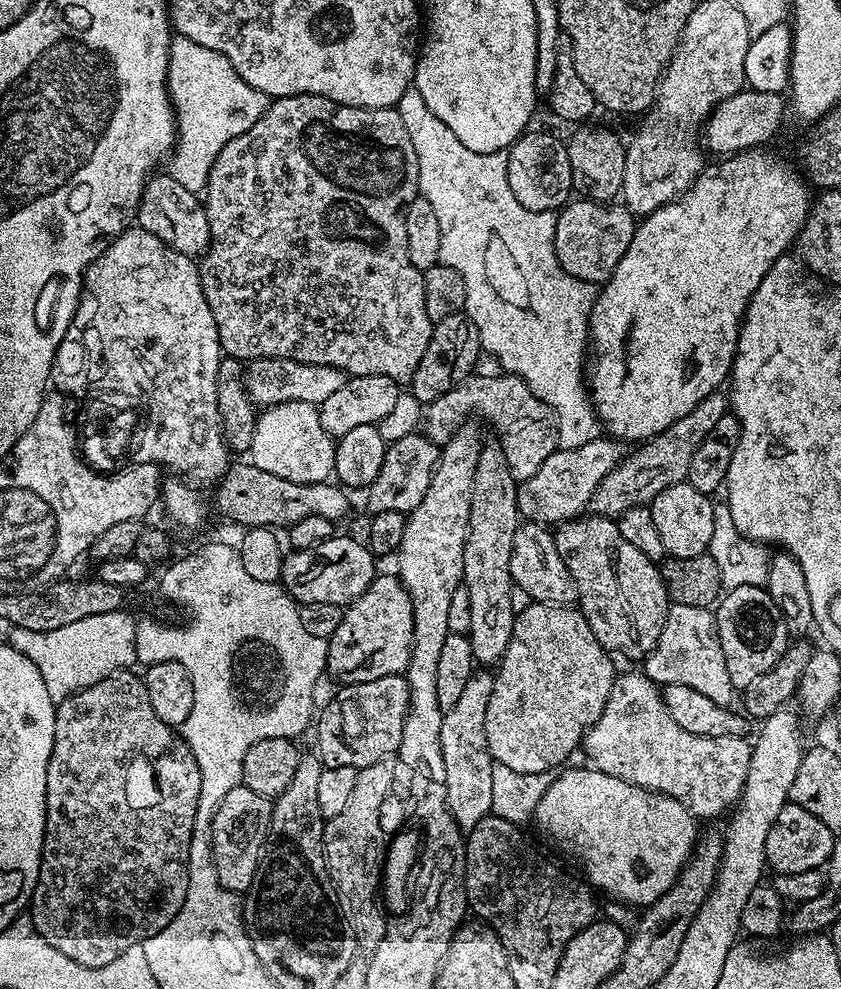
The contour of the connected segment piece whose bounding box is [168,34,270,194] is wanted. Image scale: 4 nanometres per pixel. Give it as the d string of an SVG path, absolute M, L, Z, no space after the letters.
M179 34L173 35L168 45L168 98L176 114L176 142L170 153L170 173L175 181L186 186L186 190L197 194L207 189L208 175L222 146L232 138L238 138L238 134L246 134L246 130L262 118L270 103L269 97L250 87L218 50L206 50L206 46L198 46L198 42L190 42L190 38Z

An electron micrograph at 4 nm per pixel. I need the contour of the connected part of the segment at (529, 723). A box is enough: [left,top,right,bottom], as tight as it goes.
[486,602,618,774]

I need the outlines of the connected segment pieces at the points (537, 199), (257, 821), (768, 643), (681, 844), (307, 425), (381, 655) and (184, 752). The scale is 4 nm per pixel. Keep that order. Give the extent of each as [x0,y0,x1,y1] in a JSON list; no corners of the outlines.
[[507,131,573,212],[212,786,273,894],[714,586,790,690],[534,766,698,906],[250,402,336,484],[327,574,414,685],[30,670,202,970]]

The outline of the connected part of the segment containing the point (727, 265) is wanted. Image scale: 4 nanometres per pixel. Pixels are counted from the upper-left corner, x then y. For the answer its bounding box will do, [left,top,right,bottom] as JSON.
[586,147,814,442]

